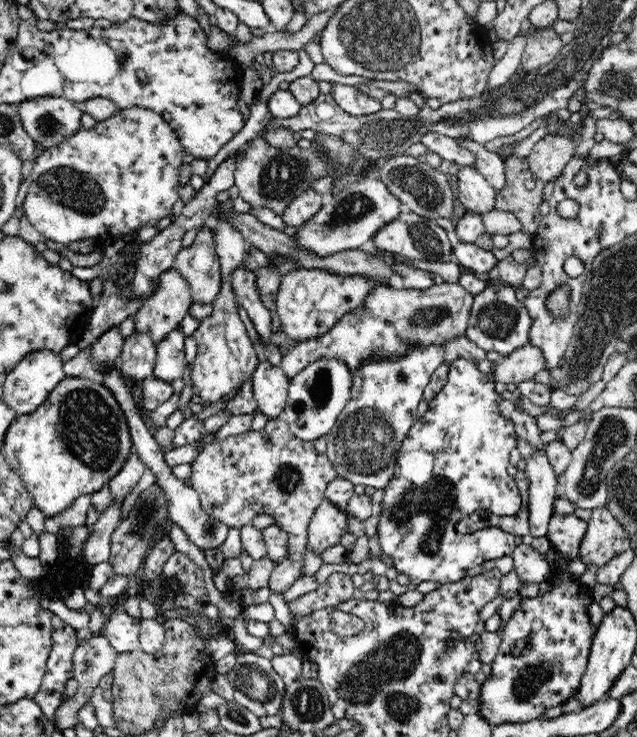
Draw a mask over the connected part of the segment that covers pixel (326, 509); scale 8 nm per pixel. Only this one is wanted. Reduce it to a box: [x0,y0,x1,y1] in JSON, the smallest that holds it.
[307,499,350,555]

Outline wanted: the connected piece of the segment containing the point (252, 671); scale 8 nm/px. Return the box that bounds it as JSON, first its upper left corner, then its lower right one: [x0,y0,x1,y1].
[227,650,287,717]

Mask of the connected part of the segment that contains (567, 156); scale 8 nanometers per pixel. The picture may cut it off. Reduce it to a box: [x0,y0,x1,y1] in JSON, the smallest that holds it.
[526,133,576,183]

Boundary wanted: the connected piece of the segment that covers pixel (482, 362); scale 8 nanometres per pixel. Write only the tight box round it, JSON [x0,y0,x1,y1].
[444,334,495,374]

